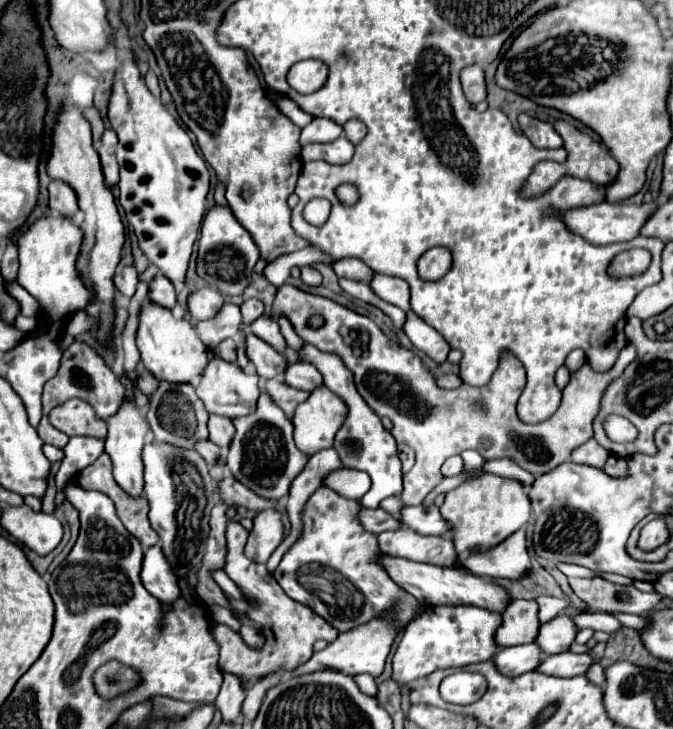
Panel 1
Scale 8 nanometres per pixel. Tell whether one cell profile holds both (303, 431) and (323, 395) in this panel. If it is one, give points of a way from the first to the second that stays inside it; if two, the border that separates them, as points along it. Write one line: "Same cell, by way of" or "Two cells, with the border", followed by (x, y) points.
Same cell, by way of (317, 411)

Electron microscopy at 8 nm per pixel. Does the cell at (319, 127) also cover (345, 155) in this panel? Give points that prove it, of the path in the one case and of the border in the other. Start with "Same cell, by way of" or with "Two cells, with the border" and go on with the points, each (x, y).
Two cells, with the border (303, 145), (315, 143), (327, 144), (333, 142), (334, 140), (337, 140), (341, 135), (344, 134)

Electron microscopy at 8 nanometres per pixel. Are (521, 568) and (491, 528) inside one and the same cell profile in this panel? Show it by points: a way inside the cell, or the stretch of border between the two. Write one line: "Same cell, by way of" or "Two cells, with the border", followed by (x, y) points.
Two cells, with the border (473, 550), (487, 550), (488, 548), (496, 547), (499, 543), (503, 543), (504, 540), (507, 540), (508, 536), (514, 534), (516, 530), (525, 528)

